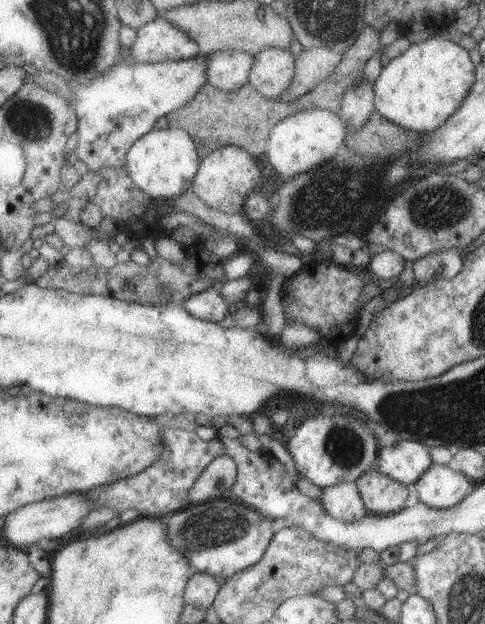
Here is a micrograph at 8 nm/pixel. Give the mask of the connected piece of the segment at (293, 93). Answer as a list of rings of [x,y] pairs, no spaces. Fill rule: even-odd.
[[[318,46],[317,49],[302,50],[296,57],[296,76],[292,85],[280,101],[292,103],[310,93],[338,69],[344,59],[343,53],[338,53],[328,46]]]

